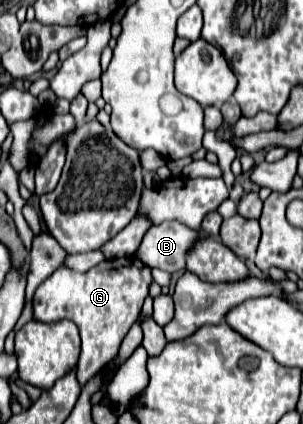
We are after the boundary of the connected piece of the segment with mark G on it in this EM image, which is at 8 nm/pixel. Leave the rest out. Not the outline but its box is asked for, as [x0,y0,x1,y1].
[33,257,153,387]

